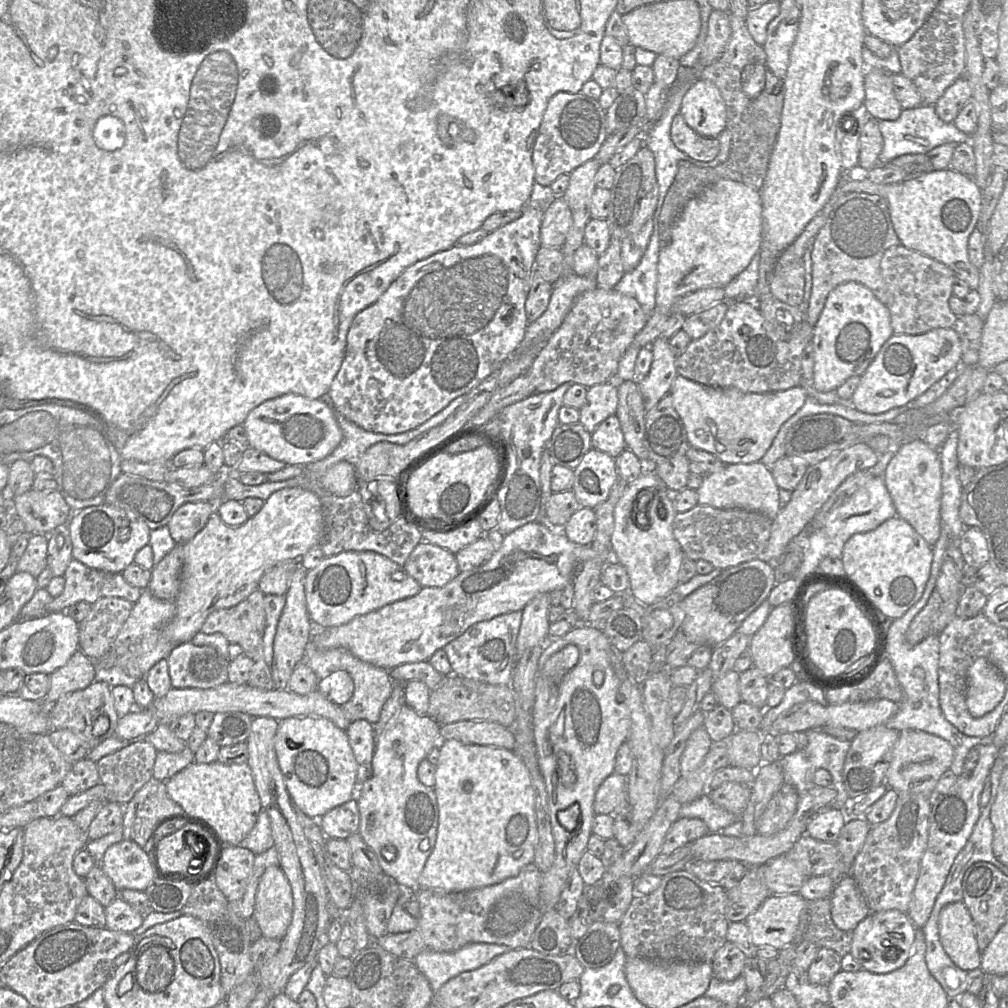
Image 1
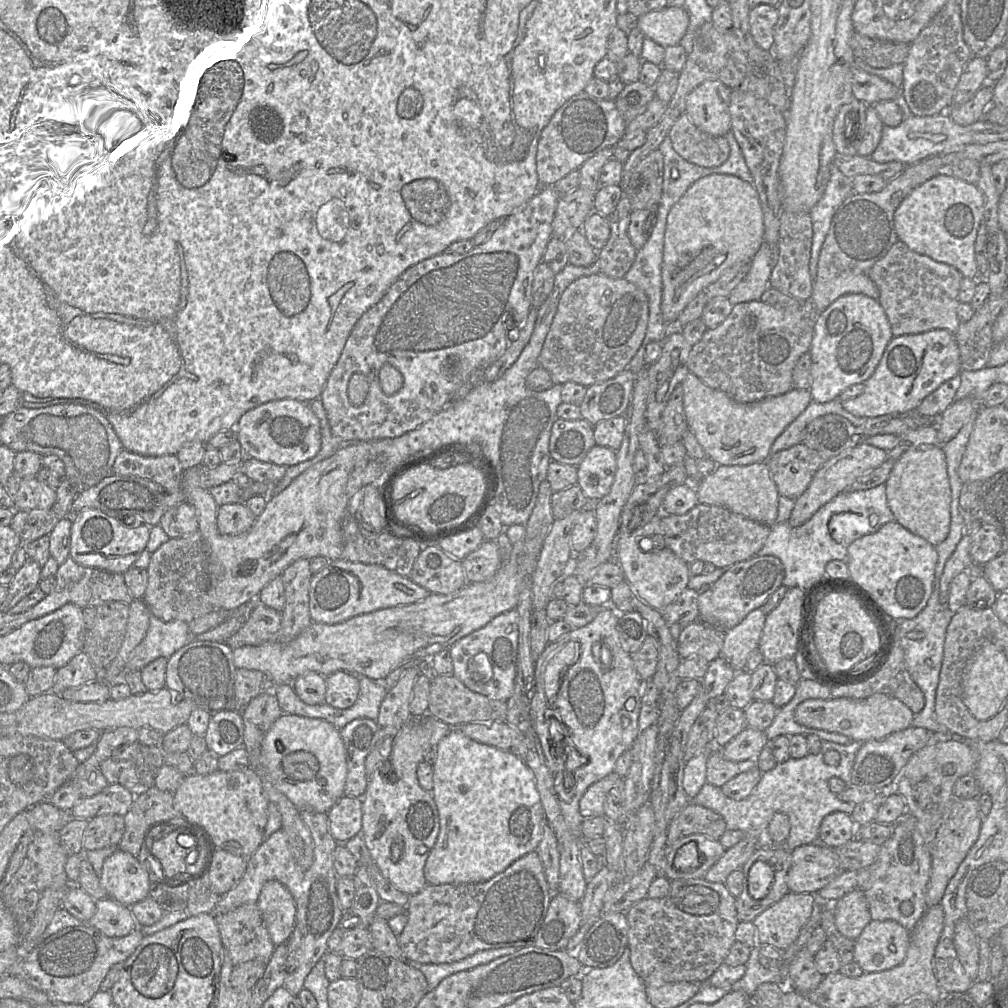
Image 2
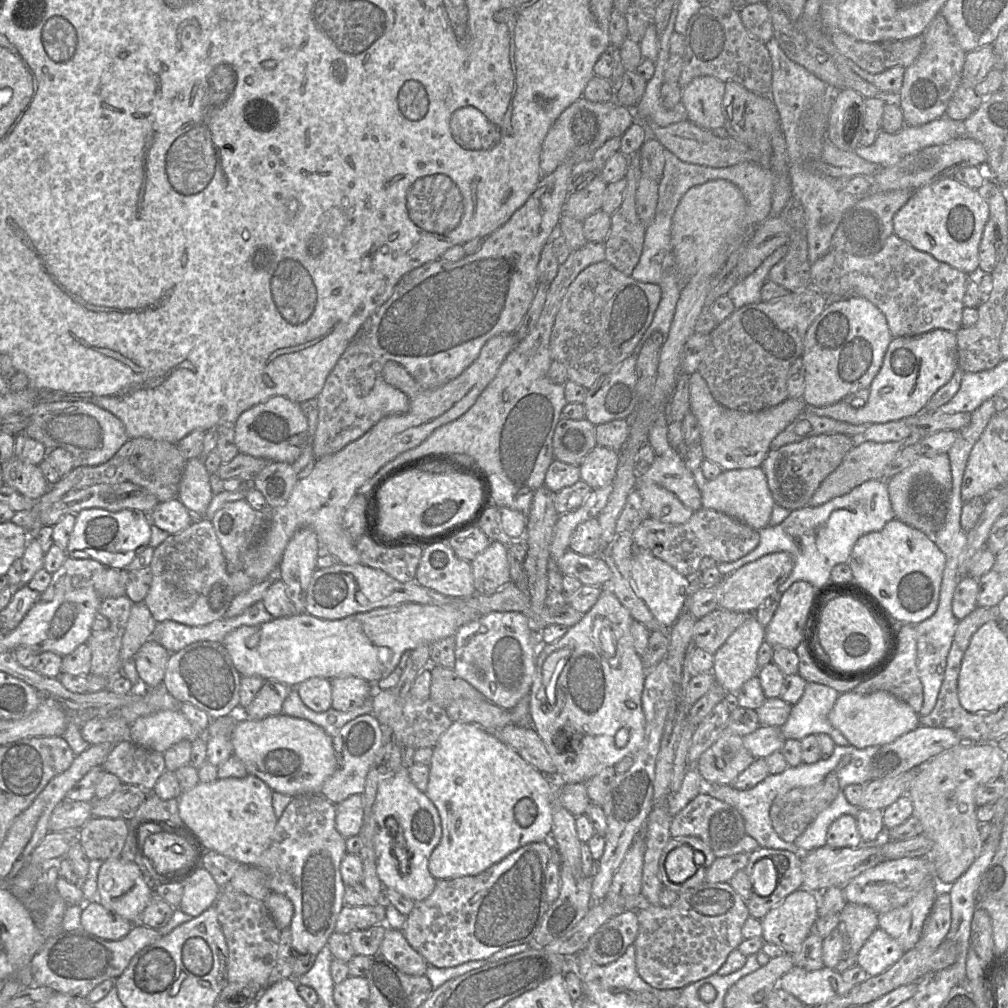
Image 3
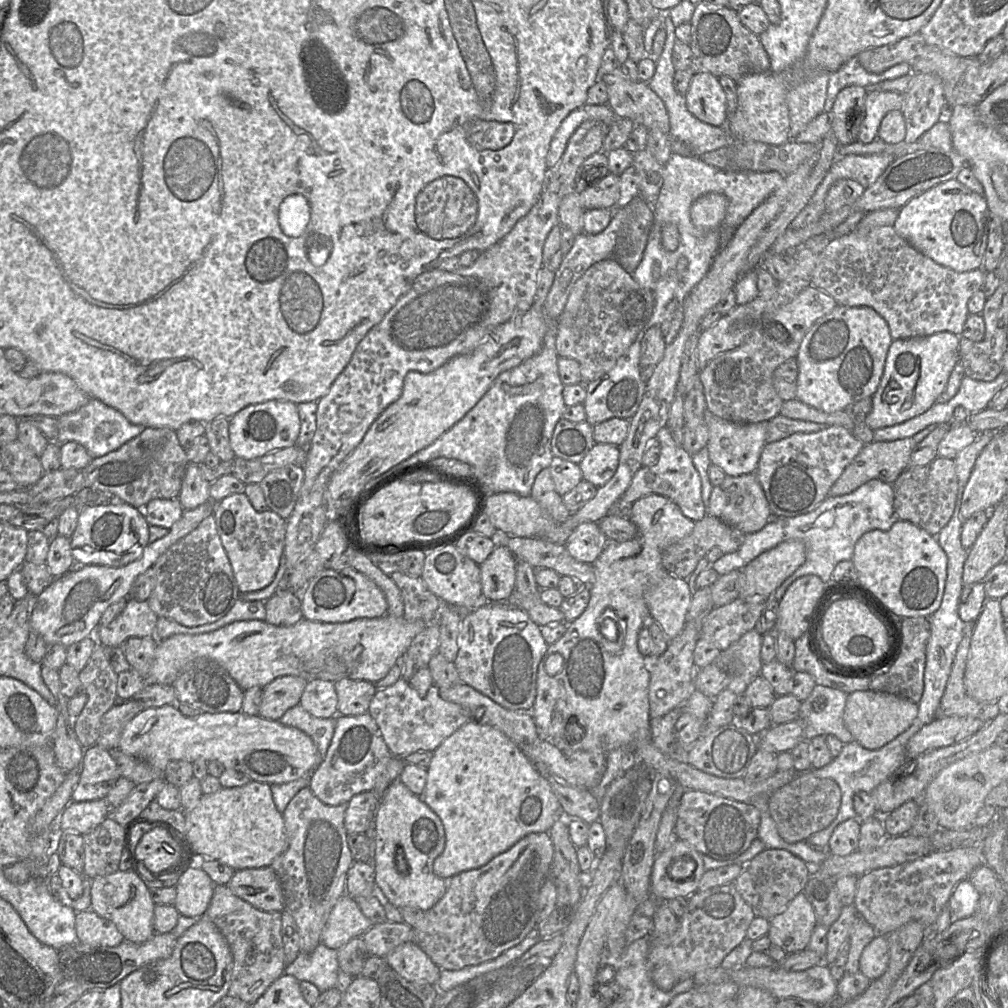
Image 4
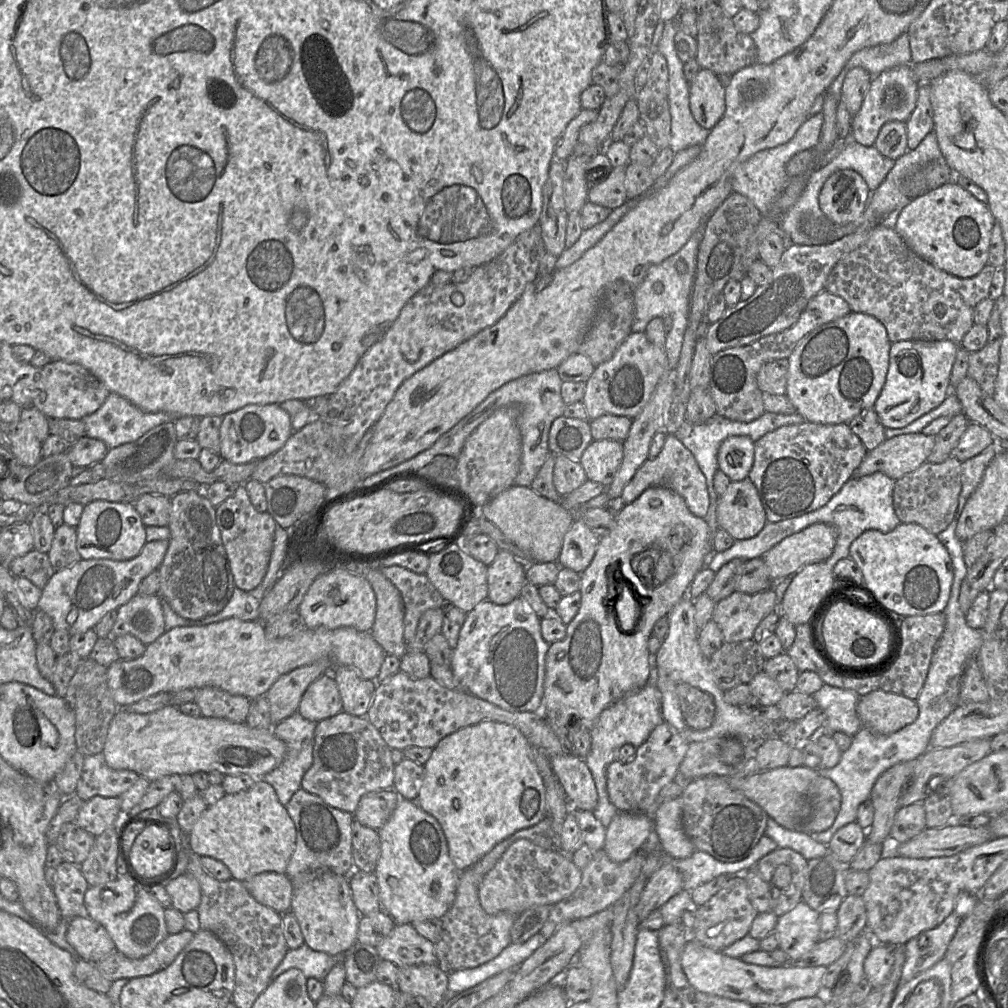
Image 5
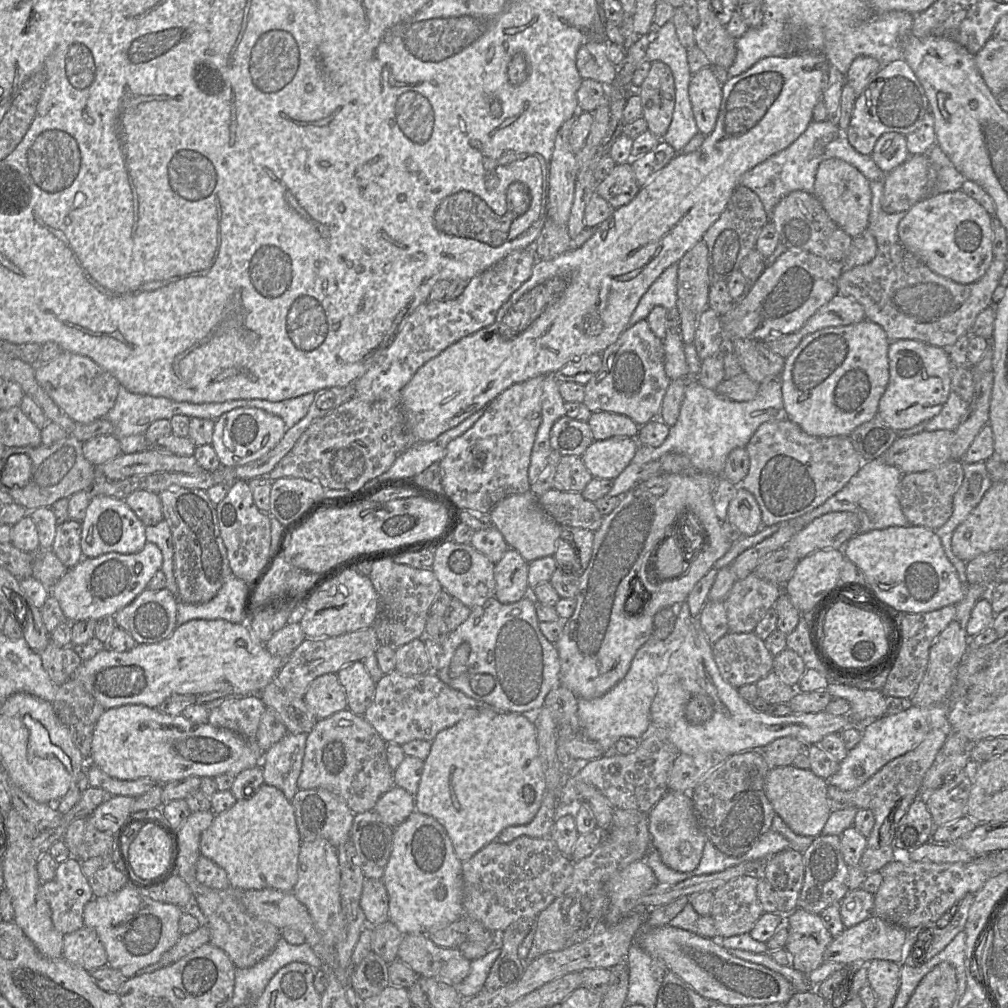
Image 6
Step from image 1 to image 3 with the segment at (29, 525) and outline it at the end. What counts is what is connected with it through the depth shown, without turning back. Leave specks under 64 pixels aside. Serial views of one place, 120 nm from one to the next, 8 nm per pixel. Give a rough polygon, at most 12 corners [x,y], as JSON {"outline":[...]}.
{"outline":[[15,455],[2,463],[4,485],[34,500],[51,486],[38,465]]}

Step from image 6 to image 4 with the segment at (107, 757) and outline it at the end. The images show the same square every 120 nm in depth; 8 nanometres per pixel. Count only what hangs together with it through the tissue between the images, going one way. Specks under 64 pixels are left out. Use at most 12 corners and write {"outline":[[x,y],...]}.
{"outline":[[144,709],[118,750],[164,772],[217,760],[281,784],[323,758],[302,730],[242,711]]}

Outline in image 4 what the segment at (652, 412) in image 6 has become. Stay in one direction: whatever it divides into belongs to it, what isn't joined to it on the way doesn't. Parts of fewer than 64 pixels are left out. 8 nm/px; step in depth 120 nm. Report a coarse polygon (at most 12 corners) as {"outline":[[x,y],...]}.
{"outline":[[634,341],[585,385],[585,421],[630,420],[646,390]]}

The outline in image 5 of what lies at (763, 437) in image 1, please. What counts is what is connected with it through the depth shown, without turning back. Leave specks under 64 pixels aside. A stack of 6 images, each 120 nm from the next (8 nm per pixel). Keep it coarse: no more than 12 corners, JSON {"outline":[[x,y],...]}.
{"outline":[[729,436],[720,445],[718,467],[731,481],[748,477],[755,442]]}

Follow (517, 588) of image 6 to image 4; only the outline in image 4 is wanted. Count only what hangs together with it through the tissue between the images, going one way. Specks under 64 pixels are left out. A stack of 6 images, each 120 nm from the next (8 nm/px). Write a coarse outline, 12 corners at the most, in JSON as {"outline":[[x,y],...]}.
{"outline":[[496,545],[479,565],[482,593],[506,602],[515,591],[518,559]]}

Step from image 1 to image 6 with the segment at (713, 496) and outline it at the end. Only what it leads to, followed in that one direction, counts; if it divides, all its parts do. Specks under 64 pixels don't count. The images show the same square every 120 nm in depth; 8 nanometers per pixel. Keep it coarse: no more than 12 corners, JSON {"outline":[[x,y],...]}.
{"outline":[[738,486],[726,521],[743,537],[763,526],[753,494]]}

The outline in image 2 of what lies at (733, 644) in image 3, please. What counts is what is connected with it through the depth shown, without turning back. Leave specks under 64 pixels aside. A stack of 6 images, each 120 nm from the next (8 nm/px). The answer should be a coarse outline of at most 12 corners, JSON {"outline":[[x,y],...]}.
{"outline":[[755,609],[725,631],[720,656],[736,673],[758,649],[766,616]]}

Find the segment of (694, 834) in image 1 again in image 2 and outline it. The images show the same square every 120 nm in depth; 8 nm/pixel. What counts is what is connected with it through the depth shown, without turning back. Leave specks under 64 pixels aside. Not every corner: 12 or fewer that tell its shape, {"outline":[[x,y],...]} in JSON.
{"outline":[[689,802],[671,821],[667,847],[693,834],[720,840],[726,823]]}

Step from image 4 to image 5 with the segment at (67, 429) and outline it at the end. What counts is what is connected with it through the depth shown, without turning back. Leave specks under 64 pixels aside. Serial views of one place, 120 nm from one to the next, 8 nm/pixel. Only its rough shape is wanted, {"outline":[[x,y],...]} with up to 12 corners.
{"outline":[[110,392],[81,418],[85,436],[109,450],[171,421]]}

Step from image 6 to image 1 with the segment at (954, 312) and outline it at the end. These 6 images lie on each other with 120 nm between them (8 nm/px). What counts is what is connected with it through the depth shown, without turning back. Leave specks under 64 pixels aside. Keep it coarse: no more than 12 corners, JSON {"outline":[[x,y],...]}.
{"outline":[[900,244],[880,269],[894,334],[955,326],[956,275]]}

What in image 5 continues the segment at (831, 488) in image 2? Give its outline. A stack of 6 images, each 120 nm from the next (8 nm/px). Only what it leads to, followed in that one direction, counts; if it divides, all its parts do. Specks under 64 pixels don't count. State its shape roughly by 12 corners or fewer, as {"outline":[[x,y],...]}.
{"outline":[[911,433],[868,451],[851,478],[898,480],[927,462],[935,436]]}

